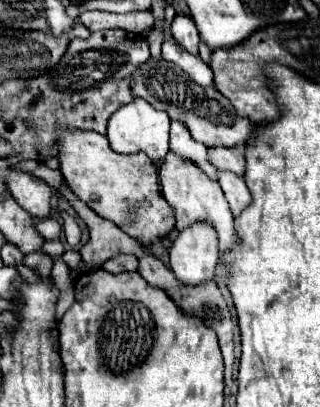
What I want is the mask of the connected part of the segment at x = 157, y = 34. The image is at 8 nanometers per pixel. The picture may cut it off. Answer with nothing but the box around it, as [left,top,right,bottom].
[147,28,164,59]

